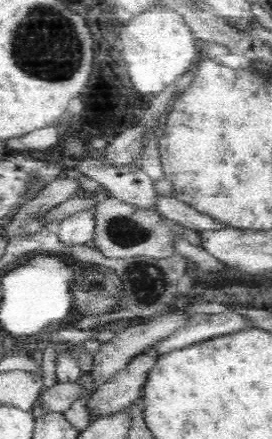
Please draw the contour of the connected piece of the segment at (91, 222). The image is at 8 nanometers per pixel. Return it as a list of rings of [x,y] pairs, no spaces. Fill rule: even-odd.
[[[95,207],[81,209],[54,227],[55,233],[66,244],[92,243],[95,233]]]

